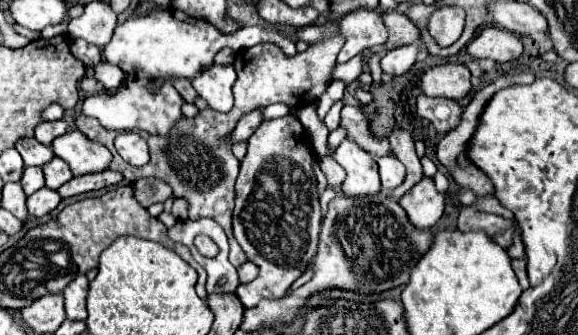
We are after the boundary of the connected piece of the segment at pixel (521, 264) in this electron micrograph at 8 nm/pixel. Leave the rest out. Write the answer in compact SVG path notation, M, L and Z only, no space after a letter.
M524 258L512 260L512 268L514 268L514 272L516 272L518 280L520 280L520 286L522 286L524 290L530 288L530 282L528 282L528 276L526 276L526 260L524 260Z

